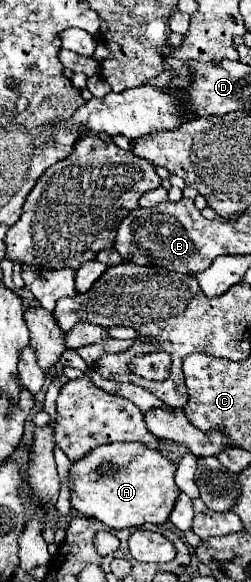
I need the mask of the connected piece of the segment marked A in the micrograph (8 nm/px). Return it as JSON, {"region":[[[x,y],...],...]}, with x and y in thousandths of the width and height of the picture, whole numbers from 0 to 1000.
{"region":[[[550,759],[422,763],[375,770],[343,787],[279,804],[279,863],[335,887],[367,887],[438,907],[526,907],[574,900],[645,904],[709,859],[693,832],[701,797],[637,770],[590,770]]]}

